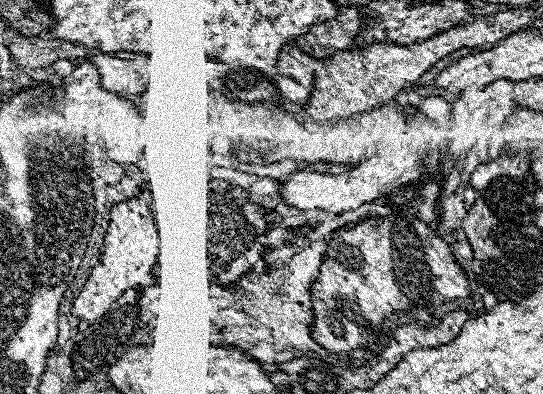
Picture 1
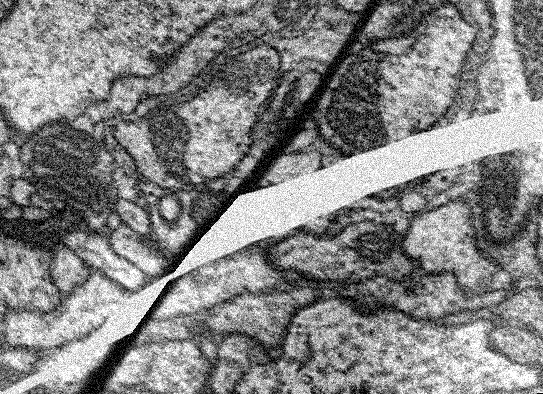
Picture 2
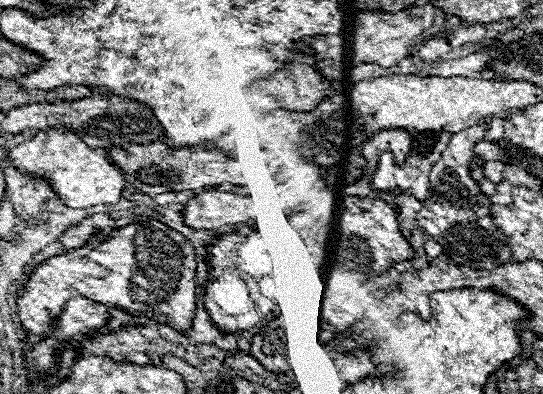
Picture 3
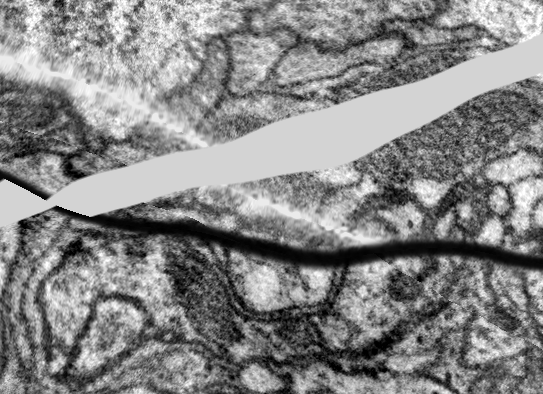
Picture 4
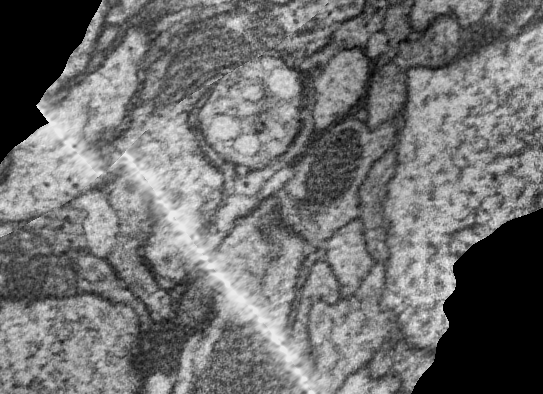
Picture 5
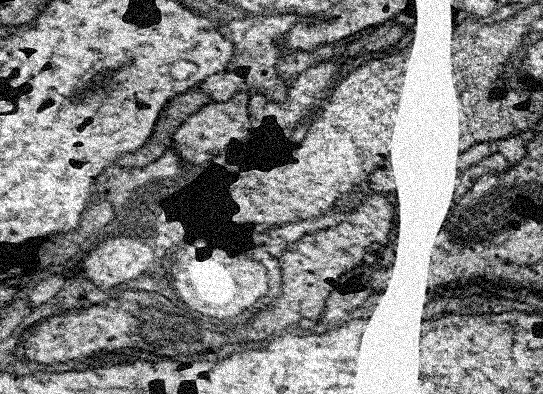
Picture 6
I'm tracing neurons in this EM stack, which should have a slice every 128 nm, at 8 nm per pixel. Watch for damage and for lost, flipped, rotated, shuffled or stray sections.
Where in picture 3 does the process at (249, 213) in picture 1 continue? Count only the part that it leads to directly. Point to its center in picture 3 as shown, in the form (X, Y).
(143, 266)

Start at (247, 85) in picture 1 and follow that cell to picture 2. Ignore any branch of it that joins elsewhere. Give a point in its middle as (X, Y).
(431, 295)

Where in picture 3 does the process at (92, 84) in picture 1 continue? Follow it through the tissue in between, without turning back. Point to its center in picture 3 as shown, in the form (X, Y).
(84, 177)

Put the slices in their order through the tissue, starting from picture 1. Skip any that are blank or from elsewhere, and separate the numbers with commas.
1, 2, 3, 4, 5, 6

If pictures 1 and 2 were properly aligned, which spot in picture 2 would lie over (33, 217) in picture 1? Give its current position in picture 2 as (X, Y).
(534, 153)

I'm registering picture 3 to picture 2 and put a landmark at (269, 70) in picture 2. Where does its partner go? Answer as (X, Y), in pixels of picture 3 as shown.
(269, 338)

